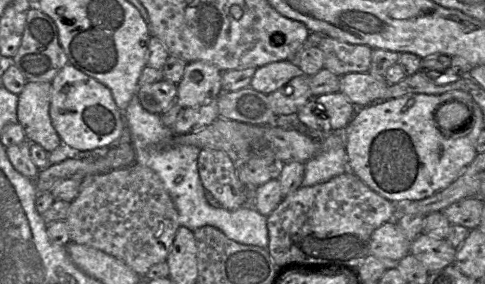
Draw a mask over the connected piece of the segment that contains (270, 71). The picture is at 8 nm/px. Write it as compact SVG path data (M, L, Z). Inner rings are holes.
M290 60L268 63L256 69L250 87L268 95L300 74L300 68Z

